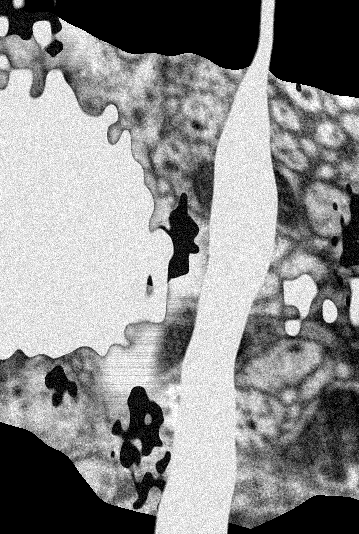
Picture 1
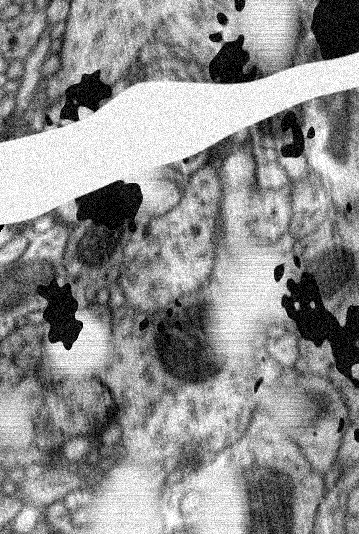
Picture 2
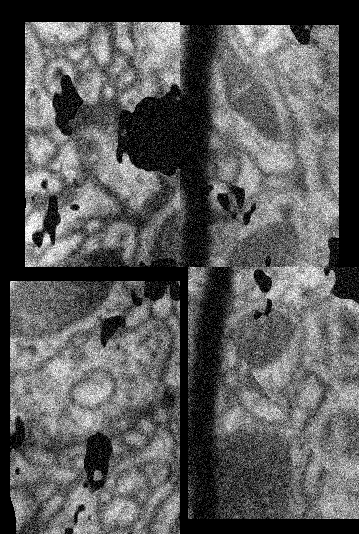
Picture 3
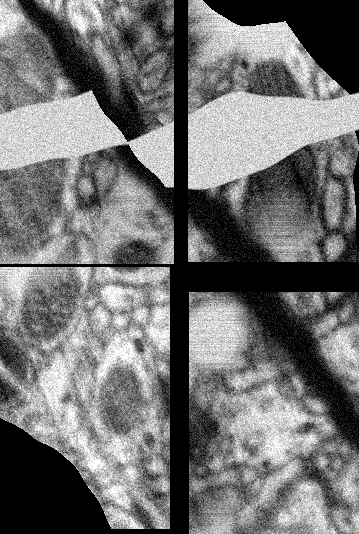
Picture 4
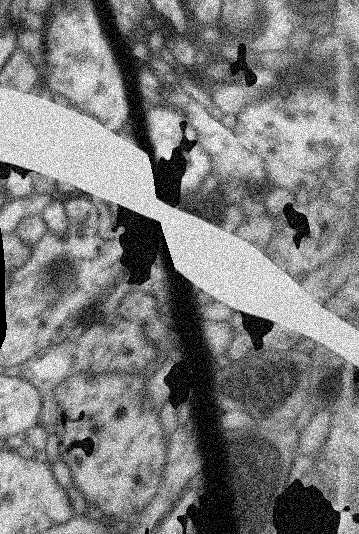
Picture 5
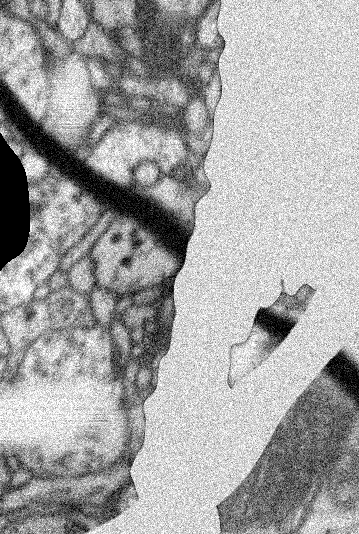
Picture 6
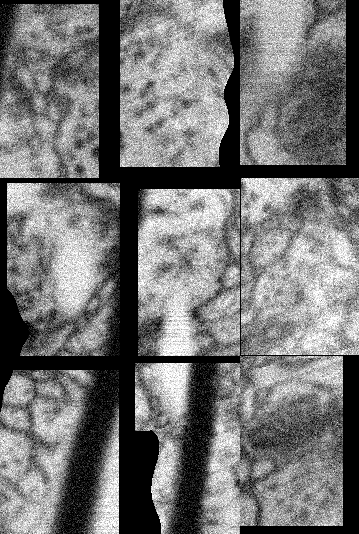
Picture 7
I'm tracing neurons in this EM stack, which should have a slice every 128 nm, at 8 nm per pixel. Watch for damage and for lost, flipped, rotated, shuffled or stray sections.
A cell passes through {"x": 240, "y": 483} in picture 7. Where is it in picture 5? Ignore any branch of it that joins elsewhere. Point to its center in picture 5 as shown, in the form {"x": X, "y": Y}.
{"x": 84, "y": 531}

